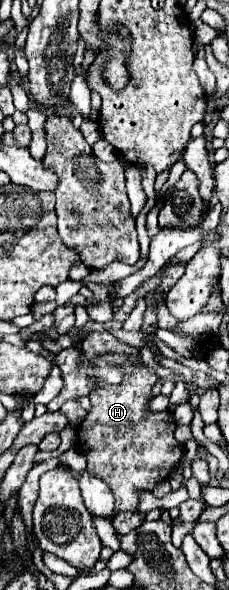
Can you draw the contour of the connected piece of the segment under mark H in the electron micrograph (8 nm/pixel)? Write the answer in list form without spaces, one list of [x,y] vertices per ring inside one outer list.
[[[89,333],[83,343],[83,359],[91,363],[93,359],[109,353],[121,353],[125,357],[135,357],[135,373],[123,375],[119,385],[111,385],[103,379],[91,377],[95,381],[91,399],[91,411],[77,427],[77,443],[87,457],[87,469],[97,477],[105,479],[115,495],[115,511],[135,511],[137,489],[153,489],[159,481],[167,479],[171,469],[183,457],[183,445],[175,439],[175,419],[171,411],[151,411],[151,389],[159,379],[149,367],[141,365],[139,349],[121,343],[111,333]]]

